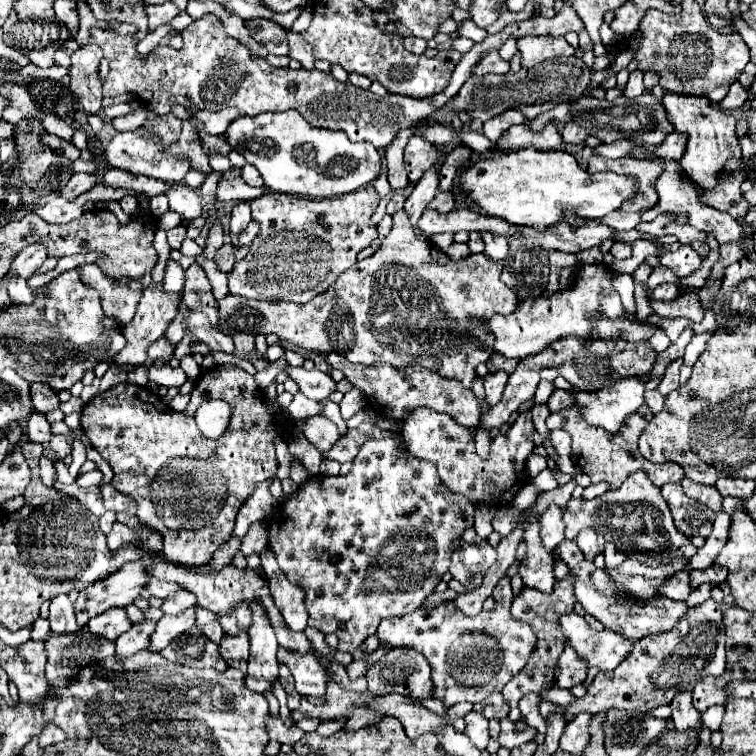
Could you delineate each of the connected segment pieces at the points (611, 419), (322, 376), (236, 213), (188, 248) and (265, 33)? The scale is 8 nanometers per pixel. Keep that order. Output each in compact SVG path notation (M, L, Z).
M624 378L594 394L576 392L576 406L584 412L584 420L602 426L608 432L618 432L624 418L644 404L646 378Z
M286 368L290 372L290 378L298 382L300 390L304 396L312 398L312 400L326 400L334 390L336 390L336 382L330 374L320 372L320 370L304 370L300 368Z
M246 202L236 204L232 208L232 218L230 218L230 236L232 236L232 244L238 246L238 234L248 226L250 222L250 206Z
M185 238L179 251L186 256L200 255L204 250L204 247L197 245L193 239Z
M248 20L246 26L250 30L250 36L262 42L270 50L270 54L288 54L286 30L280 24L272 22L272 28L264 28L260 20Z

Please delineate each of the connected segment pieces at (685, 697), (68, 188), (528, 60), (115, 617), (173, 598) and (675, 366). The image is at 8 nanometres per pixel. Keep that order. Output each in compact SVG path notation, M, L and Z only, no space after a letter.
M678 692L674 700L670 702L670 710L672 710L670 718L676 730L688 730L688 728L700 730L702 728L700 712L696 712L692 706L692 692Z
M78 172L78 174L74 174L74 176L68 180L68 184L62 188L60 198L72 202L72 200L76 200L80 194L84 194L84 192L88 192L92 186L96 186L96 182L98 182L96 172L94 172L94 174Z
M524 36L518 40L518 52L524 68L532 68L548 58L572 56L572 46L564 38L550 36Z
M114 608L114 610L106 610L98 616L94 616L90 622L88 622L88 630L96 636L104 636L108 640L116 640L122 632L130 630L132 628L132 622L126 614L124 608Z
M178 590L176 594L172 594L164 600L161 610L165 614L177 615L180 614L180 612L184 612L186 608L190 608L190 606L196 606L194 594L186 592L186 590Z
M682 358L674 360L674 362L668 366L668 370L666 370L666 374L664 374L664 378L662 378L660 386L658 386L658 392L660 392L660 394L668 396L672 390L676 390L676 388L678 388L678 374L680 374L680 366L682 366Z

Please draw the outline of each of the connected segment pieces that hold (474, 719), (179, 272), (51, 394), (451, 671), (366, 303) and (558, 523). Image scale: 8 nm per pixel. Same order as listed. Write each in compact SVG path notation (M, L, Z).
M468 712L468 714L464 716L464 720L466 720L466 730L464 730L464 734L472 740L472 744L474 744L476 748L484 750L486 744L488 744L488 740L490 740L488 720L486 720L482 714L478 714L478 712Z
M168 260L164 272L166 272L164 274L164 288L182 292L184 290L184 270L180 268L180 264L174 260Z
M42 382L30 384L30 396L32 396L32 402L34 402L36 410L42 412L42 414L46 414L50 410L56 410L60 406L58 394L54 390L50 390L50 386L46 386Z
M504 576L494 588L494 610L480 612L478 616L466 616L454 606L454 602L442 602L434 608L420 608L414 614L382 620L378 626L378 640L382 646L404 646L422 652L432 668L432 680L436 684L434 696L446 698L446 690L454 684L454 676L468 676L470 672L496 672L496 664L488 664L486 660L516 660L518 656L532 654L536 634L532 626L514 620L510 614L512 598L510 578Z
M396 212L392 218L394 226L384 238L382 246L370 258L356 262L314 300L306 304L260 302L230 294L218 302L220 328L224 330L226 322L236 332L278 334L284 342L298 344L300 348L320 354L338 352L346 360L366 366L374 362L390 362L396 368L418 364L442 374L444 378L454 378L470 388L472 380L476 378L474 368L492 356L494 338L484 332L484 328L472 326L468 316L488 320L498 313L509 315L516 308L516 292L500 280L502 262L486 258L484 254L472 254L470 258L456 264L442 250L414 236L414 226L410 224L406 212Z
M552 504L544 514L542 514L542 518L540 518L540 522L542 522L542 540L544 540L544 548L546 550L554 550L554 548L558 548L558 544L562 544L564 540L566 540L566 536L564 536L564 520L562 520L562 510L556 506L556 504Z

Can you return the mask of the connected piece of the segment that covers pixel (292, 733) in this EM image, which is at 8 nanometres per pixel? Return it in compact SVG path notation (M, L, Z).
M270 716L268 718L268 734L270 734L270 740L278 740L282 744L294 746L304 736L304 730L300 730L296 726L286 726L280 716L276 716L276 718Z

